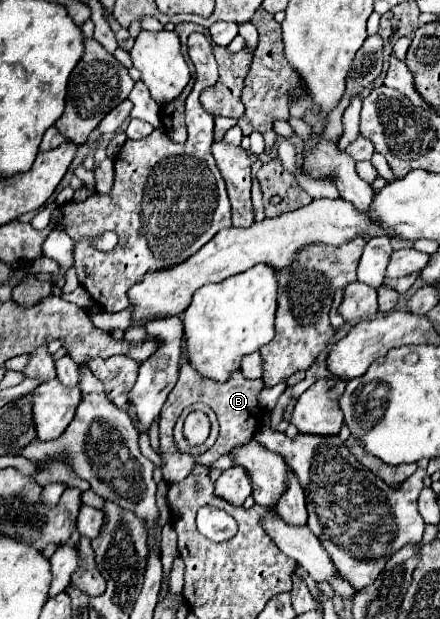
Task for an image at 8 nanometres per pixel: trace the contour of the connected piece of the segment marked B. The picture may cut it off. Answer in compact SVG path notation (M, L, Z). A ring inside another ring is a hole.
M183 363L183 365L181 365L181 373L179 373L179 381L177 381L177 385L173 387L173 391L169 393L169 397L167 397L165 405L163 405L163 411L161 411L161 415L159 415L161 453L163 453L163 457L165 457L163 479L165 479L167 483L175 483L175 481L181 481L183 477L187 477L187 473L193 469L193 459L187 459L187 455L179 453L177 447L175 447L175 443L173 443L173 425L175 425L175 421L179 419L181 411L183 411L187 405L197 403L197 401L203 401L203 403L207 403L207 405L217 413L217 417L219 417L219 427L221 427L221 429L219 429L219 437L217 437L215 445L213 445L209 451L205 451L203 455L199 455L199 459L197 459L201 465L211 465L211 463L215 463L221 455L229 453L231 449L235 449L235 447L239 447L239 445L243 445L243 443L247 443L247 441L251 441L251 439L255 437L255 431L257 431L257 429L255 429L255 425L251 427L251 419L253 419L255 415L259 415L259 419L263 417L263 411L261 411L261 407L259 407L259 393L263 391L263 387L265 387L265 385L263 385L263 379L245 379L241 371L231 373L231 377L229 377L227 381L223 381L223 383L219 383L219 381L209 381L207 377L201 377L201 375L193 369L193 365Z

